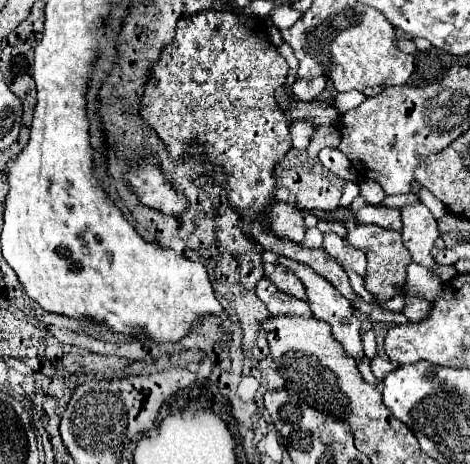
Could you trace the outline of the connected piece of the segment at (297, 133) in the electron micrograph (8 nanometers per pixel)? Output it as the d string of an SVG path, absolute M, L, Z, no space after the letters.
M301 121L297 125L291 125L291 139L293 139L293 147L295 149L307 149L307 145L311 143L311 137L315 135L317 129L309 129L309 125L301 125Z

